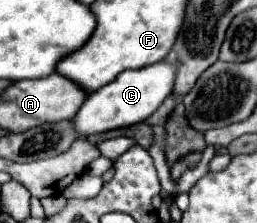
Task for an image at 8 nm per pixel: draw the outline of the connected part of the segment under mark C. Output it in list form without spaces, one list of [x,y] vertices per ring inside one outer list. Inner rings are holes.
[[[166,61],[148,65],[136,71],[120,73],[112,83],[100,87],[84,101],[84,105],[74,117],[76,131],[88,137],[92,133],[104,133],[104,131],[130,127],[134,123],[146,121],[162,105],[162,101],[172,93],[174,79],[176,79],[176,67]]]

